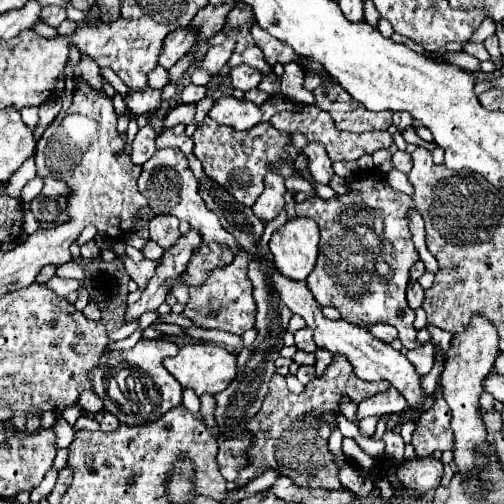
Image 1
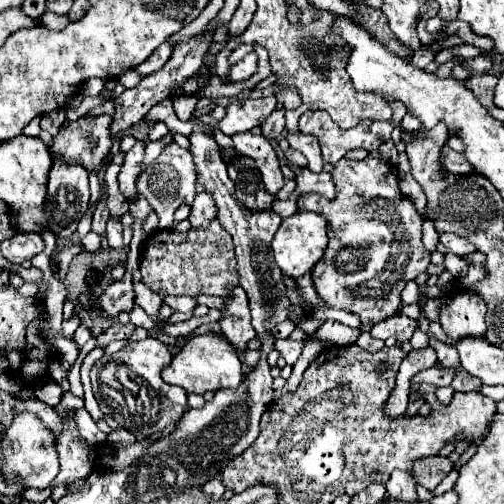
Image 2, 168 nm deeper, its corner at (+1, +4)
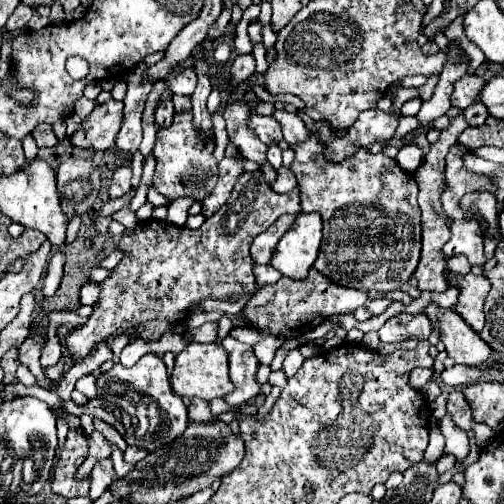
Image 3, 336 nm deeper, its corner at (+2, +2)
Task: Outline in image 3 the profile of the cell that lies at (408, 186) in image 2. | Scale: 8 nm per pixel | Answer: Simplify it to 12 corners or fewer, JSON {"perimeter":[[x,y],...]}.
{"perimeter":[[465,274],[455,312],[471,328],[483,328],[483,304],[491,282]]}

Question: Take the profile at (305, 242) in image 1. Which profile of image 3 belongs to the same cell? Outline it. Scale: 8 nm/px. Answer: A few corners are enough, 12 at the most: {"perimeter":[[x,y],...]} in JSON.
{"perimeter":[[295,216],[271,266],[303,280],[321,246],[321,216]]}

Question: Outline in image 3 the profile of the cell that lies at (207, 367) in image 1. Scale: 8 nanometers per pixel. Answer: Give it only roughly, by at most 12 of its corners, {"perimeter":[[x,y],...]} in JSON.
{"perimeter":[[191,342],[175,356],[171,388],[181,398],[229,394],[227,352]]}

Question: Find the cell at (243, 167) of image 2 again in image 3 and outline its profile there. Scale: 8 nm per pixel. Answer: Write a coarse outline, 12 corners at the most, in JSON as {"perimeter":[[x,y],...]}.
{"perimeter":[[245,172],[197,230],[139,222],[65,338],[75,362],[157,342],[201,300],[255,286],[251,240],[299,214]]}

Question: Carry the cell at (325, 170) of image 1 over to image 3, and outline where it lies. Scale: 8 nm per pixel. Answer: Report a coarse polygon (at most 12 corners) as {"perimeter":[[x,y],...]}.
{"perimeter":[[275,110],[273,117],[283,128],[287,144],[309,136],[297,114]]}

